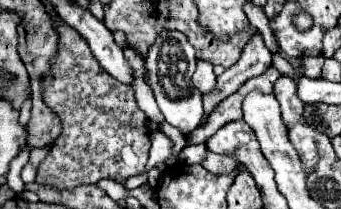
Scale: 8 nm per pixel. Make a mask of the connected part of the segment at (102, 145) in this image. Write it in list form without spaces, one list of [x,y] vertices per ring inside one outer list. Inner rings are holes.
[[[51,17],[51,25],[59,35],[59,45],[57,45],[57,53],[51,57],[51,69],[47,75],[43,75],[41,83],[43,83],[43,101],[59,115],[63,133],[57,139],[57,143],[49,149],[47,157],[41,161],[37,169],[37,183],[51,185],[55,189],[75,189],[85,183],[93,185],[105,177],[123,183],[127,177],[143,171],[149,159],[151,139],[145,127],[147,117],[135,103],[133,87],[125,87],[123,83],[117,83],[117,79],[113,79],[107,71],[103,71],[103,67],[89,51],[87,41],[73,27],[53,17]]]

